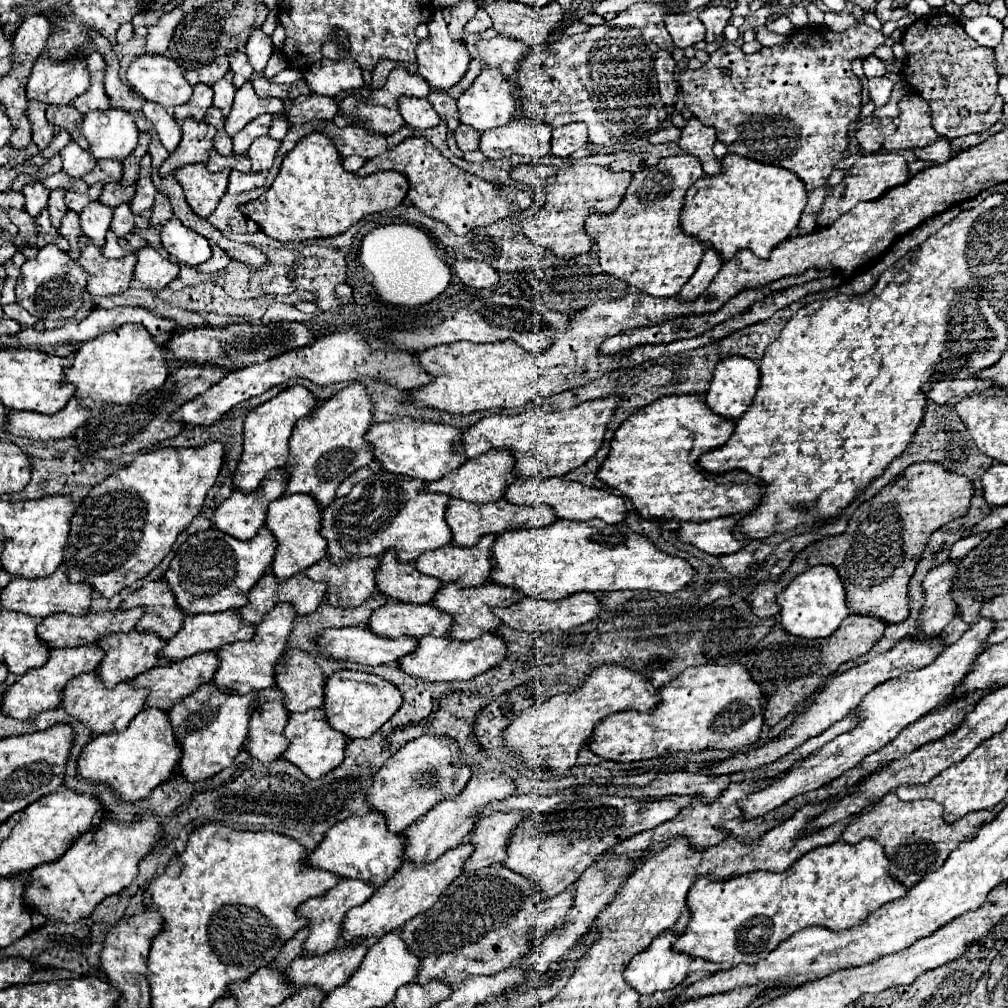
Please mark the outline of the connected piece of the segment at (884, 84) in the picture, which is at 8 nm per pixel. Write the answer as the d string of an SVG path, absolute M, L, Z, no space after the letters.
M876 76L876 78L868 80L870 100L876 104L876 108L880 108L880 106L884 106L888 102L892 86L894 86L894 82L890 78L886 78L886 76Z

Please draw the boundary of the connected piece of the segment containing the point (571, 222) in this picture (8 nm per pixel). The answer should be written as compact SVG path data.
M522 164L518 168L512 168L510 178L518 186L528 188L528 192L534 198L534 210L524 212L524 234L534 244L556 252L556 256L572 258L578 254L586 254L592 242L584 230L584 216L592 210L612 212L620 204L630 184L630 176L630 172L612 172L610 168L594 164Z

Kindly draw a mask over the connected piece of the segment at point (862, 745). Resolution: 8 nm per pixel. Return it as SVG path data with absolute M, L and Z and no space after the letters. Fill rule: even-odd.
M980 618L980 622L976 622L970 630L966 630L964 636L958 642L954 642L952 646L948 646L932 664L928 664L920 670L904 672L902 676L886 680L884 684L880 684L872 692L868 692L868 696L864 696L864 700L856 708L856 712L860 712L860 724L854 730L834 738L830 744L822 746L818 752L814 752L812 756L802 760L798 766L790 768L786 772L786 776L776 780L776 784L740 800L738 804L744 810L744 818L748 820L748 818L764 816L766 812L782 806L790 798L794 798L798 794L806 794L808 790L816 790L816 788L832 782L842 772L854 768L864 756L878 752L882 746L892 742L906 726L920 720L920 716L942 706L954 692L958 692L964 676L968 674L968 670L980 656L984 644L986 644L986 638L992 634L992 628L994 628L992 618Z

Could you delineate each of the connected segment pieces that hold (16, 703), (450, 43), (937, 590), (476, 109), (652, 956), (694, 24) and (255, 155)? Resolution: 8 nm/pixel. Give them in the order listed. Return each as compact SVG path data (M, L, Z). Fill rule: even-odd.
M90 644L84 648L60 648L60 650L54 648L50 652L48 662L42 668L28 670L18 682L8 686L8 690L4 692L4 710L2 712L16 720L26 720L48 708L60 706L60 692L64 690L64 684L68 684L68 680L72 680L74 676L96 670L102 660L104 660L104 650L98 648L98 644Z
M434 10L430 22L428 22L428 30L430 36L426 40L422 40L416 46L416 64L418 64L418 74L432 86L438 90L448 90L450 86L454 86L464 72L468 70L468 62L470 62L470 54L468 48L462 40L452 40L448 26L442 18L442 10Z
M944 560L944 564L932 568L924 578L922 586L926 592L924 612L920 614L920 630L926 636L940 634L944 626L956 616L956 602L952 594L952 580L956 580L956 568L960 560Z
M484 66L478 78L470 84L470 88L458 98L458 110L460 110L460 122L470 124L478 132L486 132L490 128L504 126L514 120L516 110L518 110L518 98L516 98L516 86L504 78L502 72L496 72L496 68Z
M662 932L644 952L632 958L632 962L624 972L624 978L634 990L638 990L640 994L654 994L670 990L684 982L684 978L688 976L688 966L692 962L692 956L684 956L682 952L672 952L672 944L676 942L676 938L678 938L676 932Z
M666 14L664 24L672 36L674 46L678 46L678 48L694 46L694 44L702 42L704 34L706 34L704 24L690 14Z
M270 136L256 138L248 150L248 156L252 160L252 172L268 172L278 148L280 148L280 140L274 140Z

